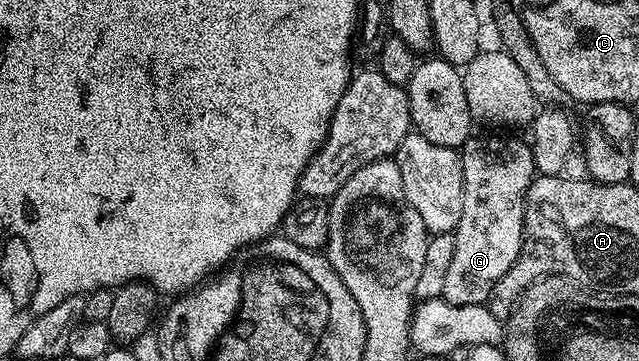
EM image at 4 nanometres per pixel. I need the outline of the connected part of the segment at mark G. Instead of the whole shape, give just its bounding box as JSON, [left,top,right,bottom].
[442,137,535,305]

